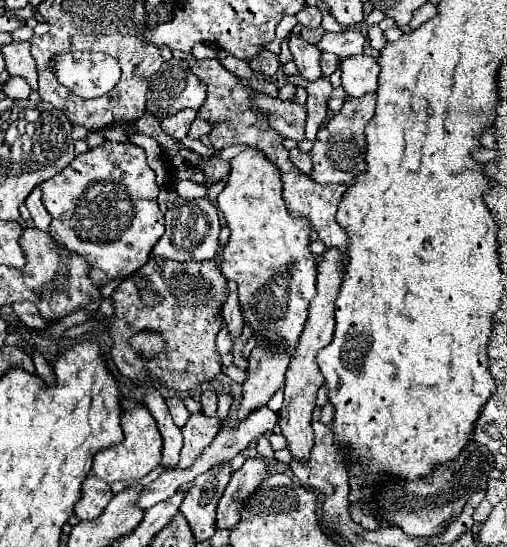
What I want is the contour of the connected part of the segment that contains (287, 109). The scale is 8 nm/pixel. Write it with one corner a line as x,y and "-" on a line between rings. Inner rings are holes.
255,93
255,105
269,113
269,125
285,135
287,139
303,141
305,139
305,119
307,107
297,101
273,99
265,93

